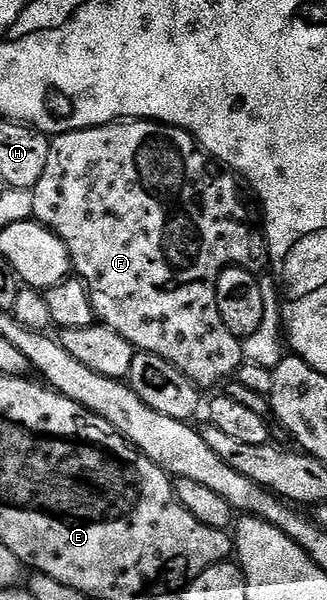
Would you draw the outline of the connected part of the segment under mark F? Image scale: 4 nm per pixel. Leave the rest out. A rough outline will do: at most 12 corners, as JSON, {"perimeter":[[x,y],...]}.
{"perimeter":[[187,131],[49,143],[32,220],[94,318],[202,391],[265,230]]}

